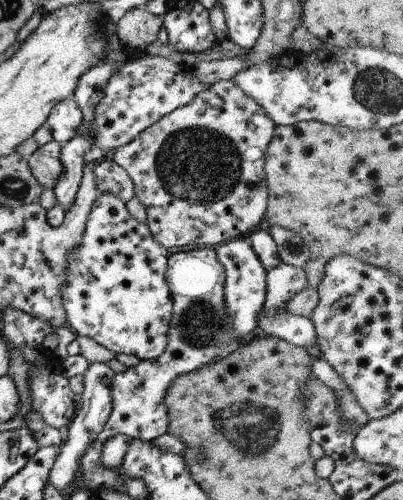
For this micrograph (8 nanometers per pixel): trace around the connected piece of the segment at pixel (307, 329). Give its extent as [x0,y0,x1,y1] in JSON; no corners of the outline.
[257,312,315,347]

